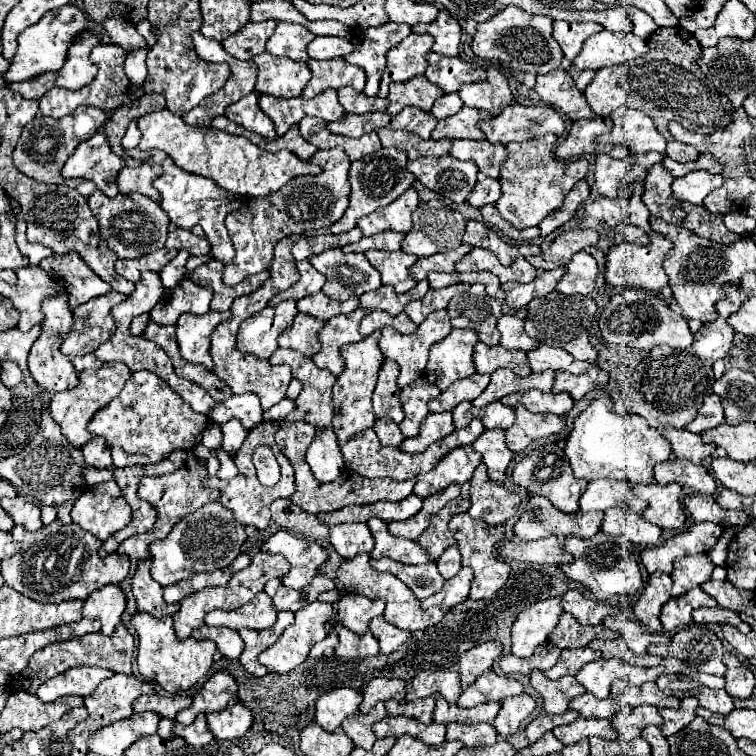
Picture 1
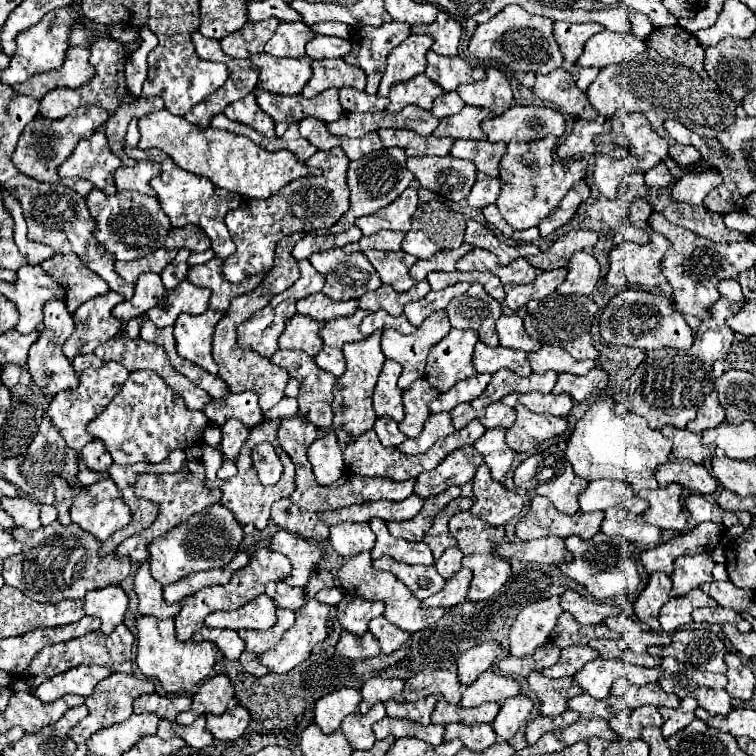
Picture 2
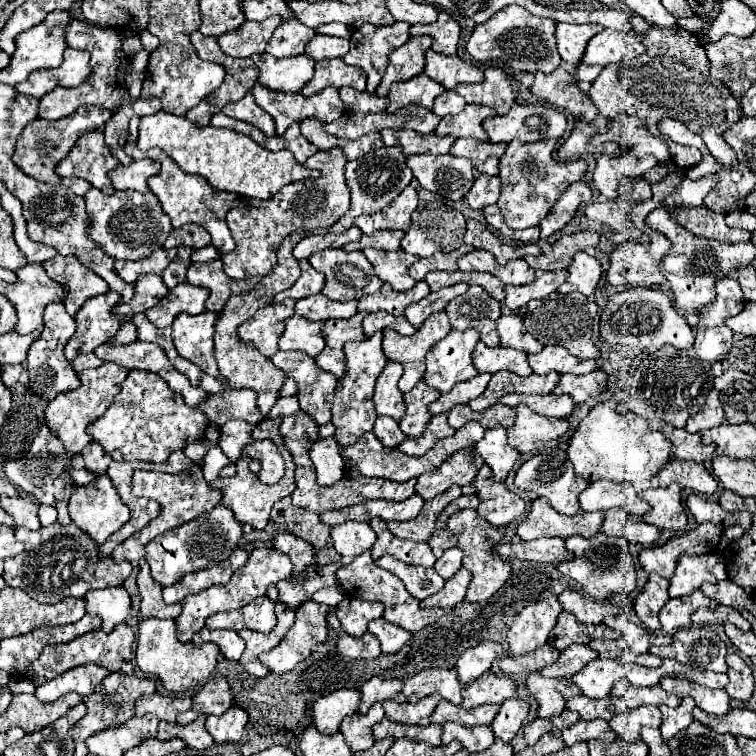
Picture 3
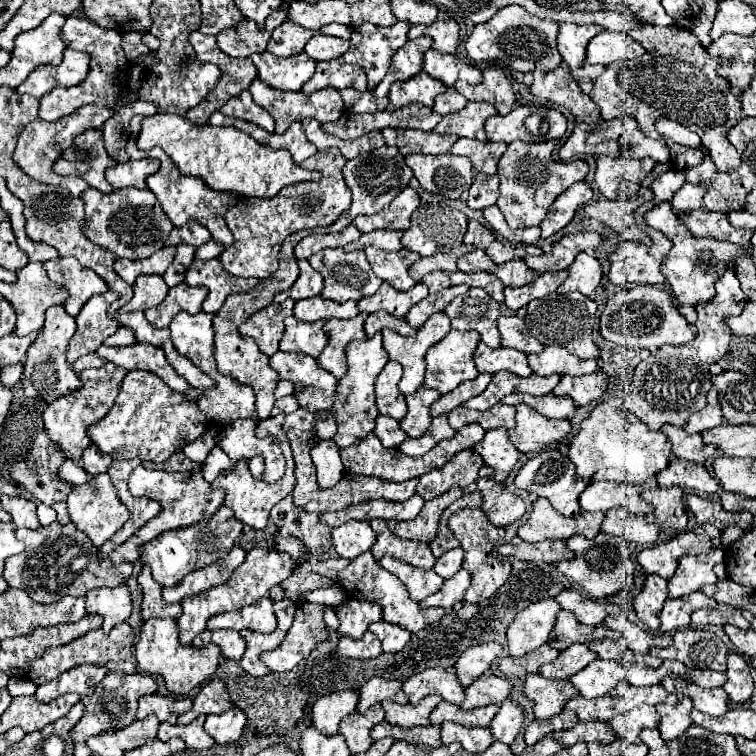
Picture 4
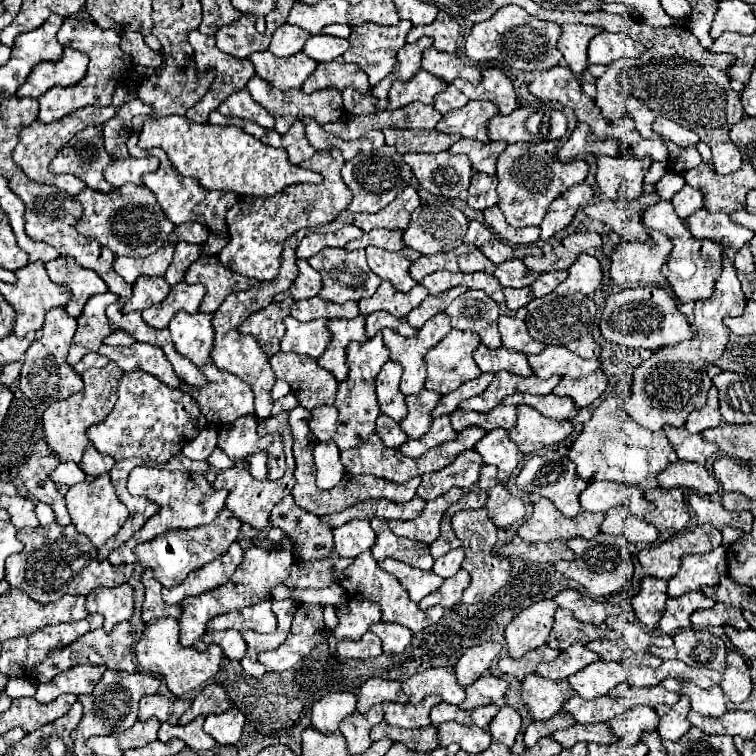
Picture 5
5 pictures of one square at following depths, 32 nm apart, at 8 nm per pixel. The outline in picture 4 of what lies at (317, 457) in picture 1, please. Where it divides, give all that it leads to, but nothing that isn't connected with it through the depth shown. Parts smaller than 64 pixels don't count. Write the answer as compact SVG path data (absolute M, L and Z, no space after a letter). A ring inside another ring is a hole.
M334 440L316 442L316 446L310 450L310 456L316 466L318 484L322 488L330 488L342 478L344 464L340 460L340 448L336 446Z

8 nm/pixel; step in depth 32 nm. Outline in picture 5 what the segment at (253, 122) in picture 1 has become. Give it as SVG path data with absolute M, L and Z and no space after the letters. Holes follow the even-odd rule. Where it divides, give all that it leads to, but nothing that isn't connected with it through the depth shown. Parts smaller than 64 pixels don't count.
M244 88L232 96L228 96L228 100L218 108L224 116L236 116L236 118L244 118L244 120L252 120L256 124L260 124L266 130L274 128L274 120L272 116L252 100L250 92Z

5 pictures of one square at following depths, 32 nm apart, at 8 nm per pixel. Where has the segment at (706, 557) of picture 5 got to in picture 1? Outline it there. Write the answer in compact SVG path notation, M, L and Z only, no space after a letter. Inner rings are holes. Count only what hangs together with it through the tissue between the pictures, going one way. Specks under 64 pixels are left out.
M706 554L700 556L686 556L676 560L674 570L672 570L672 596L682 596L686 594L690 588L704 584L706 580L710 580L710 574L714 570L714 564L710 562L710 558Z

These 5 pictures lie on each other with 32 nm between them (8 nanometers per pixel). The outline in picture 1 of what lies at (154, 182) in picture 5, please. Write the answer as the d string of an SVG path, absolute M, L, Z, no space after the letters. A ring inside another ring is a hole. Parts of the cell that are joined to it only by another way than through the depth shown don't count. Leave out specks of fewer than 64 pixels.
M134 148L134 150L126 150L126 156L132 156L132 158L140 158L148 164L160 164L164 168L164 174L160 178L154 180L154 188L162 194L162 210L168 214L168 218L178 226L178 228L192 228L196 224L200 224L212 244L212 258L220 260L222 264L230 264L232 256L234 256L234 246L232 246L232 240L228 236L228 230L226 230L226 224L224 224L224 218L228 212L234 212L238 206L240 206L240 198L224 188L220 188L214 180L208 180L208 178L200 178L196 174L190 174L190 172L184 172L180 170L166 154L162 154L160 150L140 150L140 148Z

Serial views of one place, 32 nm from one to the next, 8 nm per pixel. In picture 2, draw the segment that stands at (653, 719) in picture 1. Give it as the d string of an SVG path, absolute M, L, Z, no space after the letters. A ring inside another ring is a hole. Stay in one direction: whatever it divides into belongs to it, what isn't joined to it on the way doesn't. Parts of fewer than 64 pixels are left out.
M656 706L626 708L610 720L610 726L618 732L620 740L636 740L644 726L662 726L662 716Z

